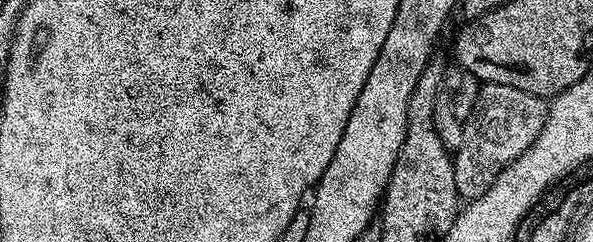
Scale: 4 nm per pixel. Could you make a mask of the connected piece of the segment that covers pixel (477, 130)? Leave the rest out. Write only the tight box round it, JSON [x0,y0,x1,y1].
[453,83,546,202]

